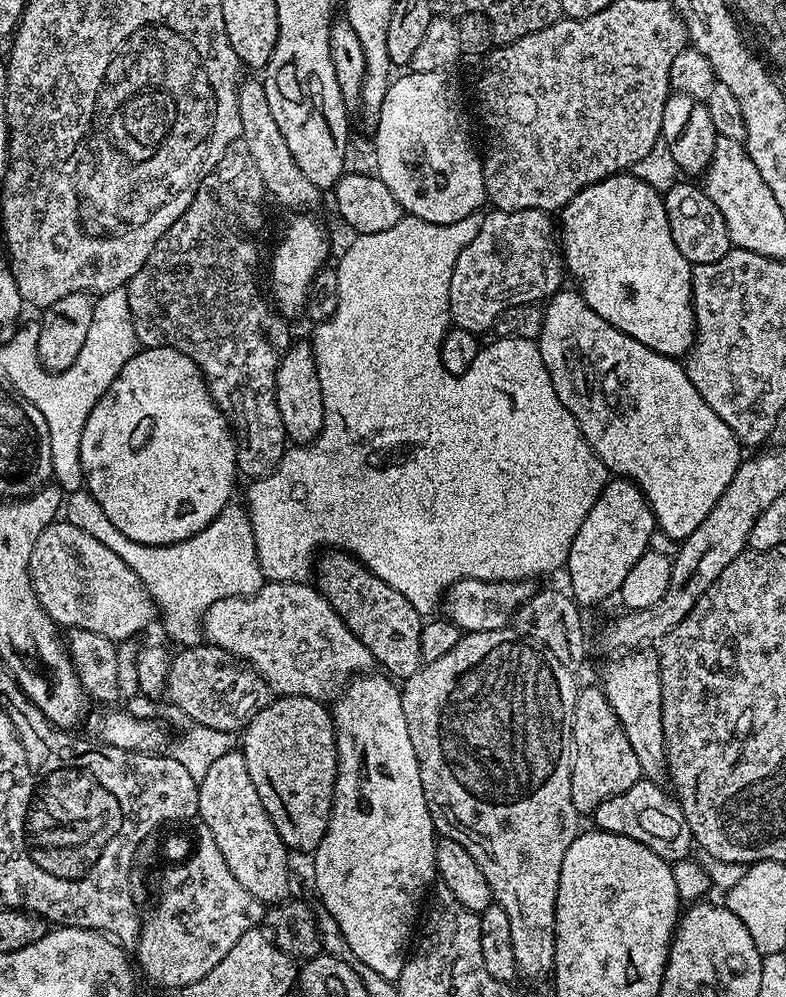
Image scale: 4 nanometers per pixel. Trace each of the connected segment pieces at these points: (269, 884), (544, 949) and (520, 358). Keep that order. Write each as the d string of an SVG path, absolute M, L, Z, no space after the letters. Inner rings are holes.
M231 750L223 754L199 785L199 819L204 819L203 827L210 830L218 850L222 850L222 858L226 858L230 874L246 886L251 896L263 898L272 906L285 903L290 892L286 863L290 852L274 830L274 824L258 798L258 790L254 790L254 782L250 782L243 751Z
M511 627L485 632L470 632L461 635L460 640L437 660L427 661L414 675L403 681L400 697L402 698L402 714L406 714L406 722L410 730L410 746L414 746L414 754L418 758L422 790L426 794L426 802L430 810L432 827L445 840L453 840L466 846L478 862L482 874L486 874L486 882L490 882L493 901L501 904L506 910L506 918L510 918L510 934L514 937L514 958L522 962L522 969L527 964L553 964L556 949L556 899L558 898L558 882L562 874L562 858L566 858L566 850L575 842L581 831L581 817L574 802L570 798L570 774L572 773L572 719L574 718L574 702L578 684L572 681L573 673L550 650L546 650L535 642L529 642L519 631ZM490 810L492 816L502 814L504 820L472 820L472 816L480 816Z
M382 230L378 234L357 235L356 241L345 250L340 265L335 265L340 294L337 312L328 321L317 323L314 328L316 333L313 334L312 340L310 339L318 382L322 386L324 429L320 436L305 446L289 447L275 471L264 479L251 481L247 485L247 505L253 530L256 532L256 557L261 570L272 582L284 582L296 572L292 548L288 548L288 540L284 540L284 528L288 528L288 512L312 516L312 520L320 520L320 525L333 529L336 533L343 533L346 547L363 561L374 575L382 578L382 582L394 586L398 594L402 594L411 604L417 606L423 606L427 602L428 595L432 592L432 580L510 580L529 577L529 573L538 568L563 569L568 562L570 546L582 522L586 522L586 514L590 514L600 491L610 479L609 469L604 467L603 462L586 442L574 414L570 414L570 410L562 406L550 382L546 362L542 362L540 345L536 340L527 340L524 336L502 336L493 339L493 344L485 343L481 347L478 358L474 358L474 366L470 366L466 374L455 376L445 370L442 364L436 364L436 340L444 340L440 335L440 328L432 328L432 324L420 324L420 320L396 320L392 328L380 328L380 324L384 324L380 316L388 316L388 308L392 308L392 296L388 296L388 268L392 268L392 276L396 276L396 240L392 240L392 236L396 236L396 232L388 230Z

